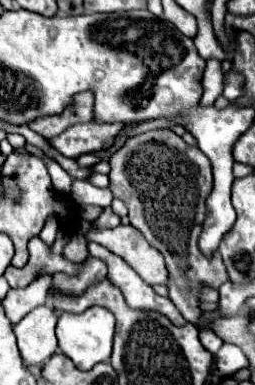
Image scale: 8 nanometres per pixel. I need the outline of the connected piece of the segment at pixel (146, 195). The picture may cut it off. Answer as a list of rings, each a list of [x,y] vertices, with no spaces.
[[[153,129],[129,137],[125,145],[111,155],[109,165],[109,189],[113,197],[127,205],[131,225],[165,257],[171,275],[167,285],[169,299],[189,323],[197,325],[201,317],[197,299],[199,283],[217,289],[229,279],[221,255],[205,259],[197,249],[205,217],[205,199],[213,187],[209,159],[205,159],[197,147],[187,145],[171,129]]]

